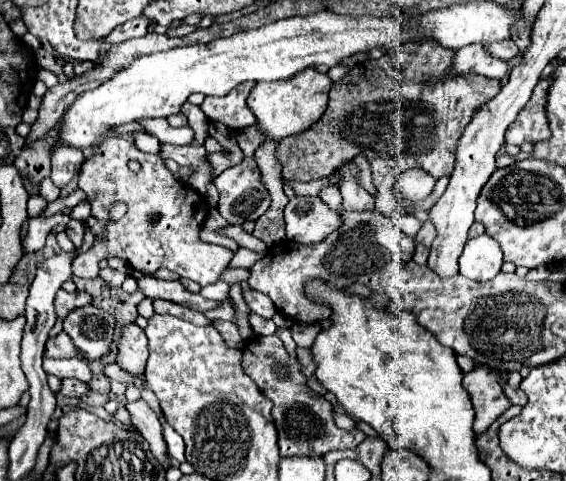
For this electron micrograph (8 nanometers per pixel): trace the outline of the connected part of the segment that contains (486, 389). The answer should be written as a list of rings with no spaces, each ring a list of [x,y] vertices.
[[[476,367],[468,375],[464,375],[464,389],[470,393],[474,403],[476,421],[474,431],[484,433],[512,403],[502,391],[502,383],[492,373],[490,367]]]

